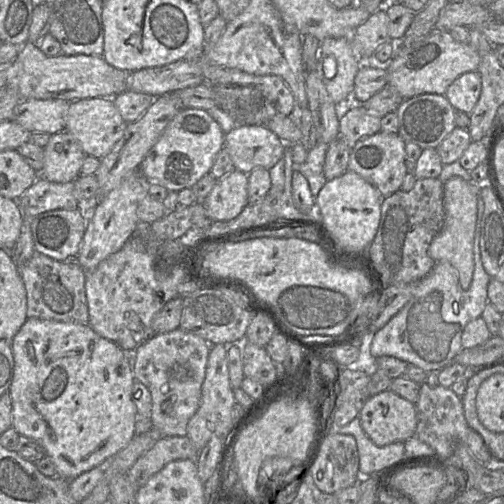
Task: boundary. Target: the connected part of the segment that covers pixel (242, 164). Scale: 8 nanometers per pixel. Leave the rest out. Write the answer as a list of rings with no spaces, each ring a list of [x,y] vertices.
[[[237,125],[225,134],[224,147],[231,157],[234,167],[244,173],[255,168],[271,169],[283,156],[286,144],[265,126]]]

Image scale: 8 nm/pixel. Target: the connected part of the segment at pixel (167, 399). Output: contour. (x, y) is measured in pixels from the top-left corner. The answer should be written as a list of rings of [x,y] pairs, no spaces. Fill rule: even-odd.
[[[178,328],[154,335],[133,352],[134,377],[151,393],[151,422],[161,437],[187,435],[188,422],[201,404],[210,349],[202,337]]]

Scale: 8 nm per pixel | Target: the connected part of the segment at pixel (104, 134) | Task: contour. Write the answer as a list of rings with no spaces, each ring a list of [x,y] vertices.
[[[87,98],[70,102],[65,119],[65,131],[80,144],[87,156],[101,159],[123,136],[127,123],[115,107],[112,98]]]

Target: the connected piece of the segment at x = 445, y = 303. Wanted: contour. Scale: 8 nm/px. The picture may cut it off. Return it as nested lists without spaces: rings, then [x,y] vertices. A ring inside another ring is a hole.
[[[459,161],[443,165],[438,178],[444,184],[452,177],[461,177],[467,181],[477,195],[477,220],[473,242],[474,273],[471,285],[467,290],[462,289],[458,270],[446,260],[437,261],[430,273],[415,284],[414,294],[406,305],[374,334],[370,347],[374,358],[392,356],[428,374],[437,374],[453,363],[463,349],[461,337],[464,328],[470,321],[481,317],[485,306],[489,303],[488,285],[491,277],[483,267],[480,252],[481,223],[484,213],[482,185],[475,183],[471,173],[465,170]]]

